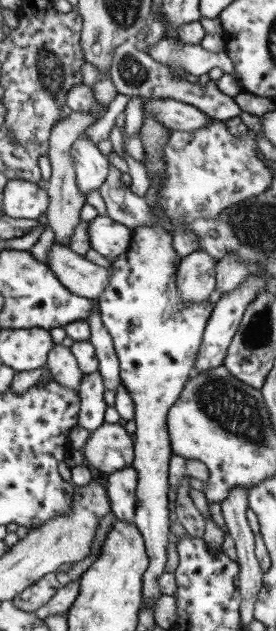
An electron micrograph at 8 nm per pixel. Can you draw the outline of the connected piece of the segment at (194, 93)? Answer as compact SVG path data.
M126 40L113 48L109 77L114 84L116 93L130 97L144 97L144 99L164 99L168 98L181 103L195 106L207 117L223 122L226 119L235 117L240 113L239 106L233 98L221 94L217 90L215 81L206 81L206 86L198 86L198 83L190 83L183 78L173 76L166 65L156 62L148 53L138 51L134 47L134 40Z

